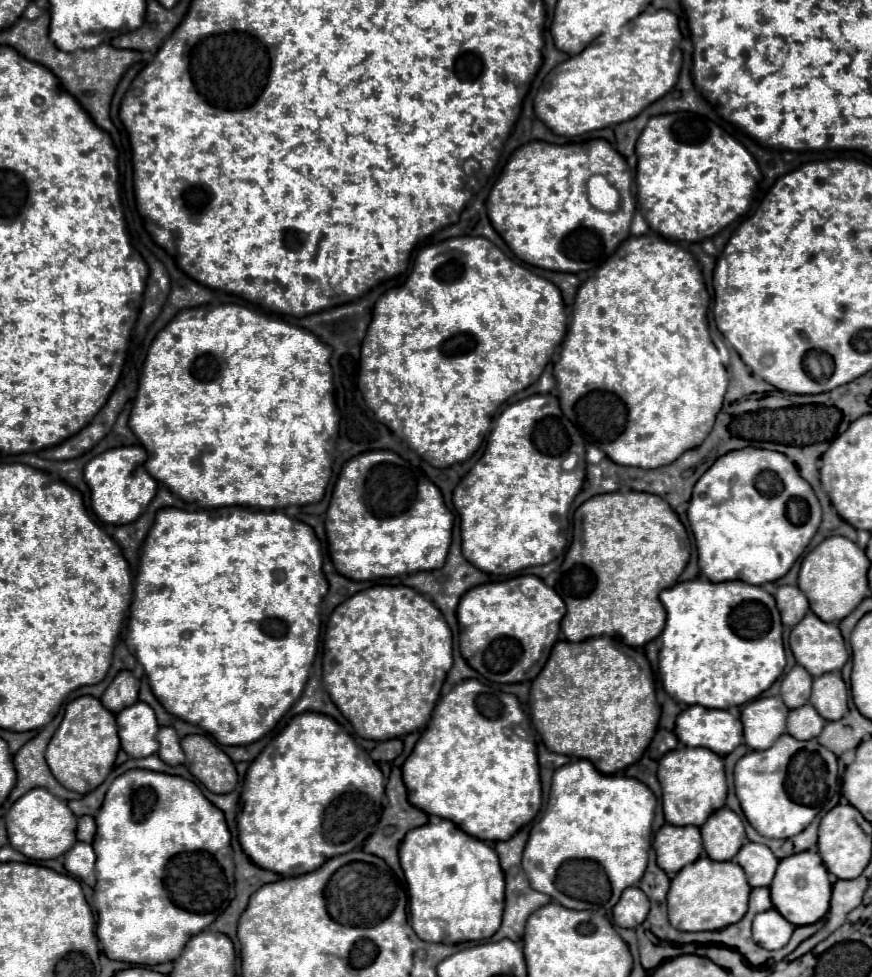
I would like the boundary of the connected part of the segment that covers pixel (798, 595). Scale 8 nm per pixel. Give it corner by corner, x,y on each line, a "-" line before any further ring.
794,585
778,587
774,599
776,599
776,605
780,609
784,625
794,627
808,613
808,599
806,599
806,595

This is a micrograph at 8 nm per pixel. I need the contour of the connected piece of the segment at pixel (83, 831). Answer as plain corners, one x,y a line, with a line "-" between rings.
90,815
80,817
80,819
78,819
78,831
76,831
78,841
92,843
94,833
96,833
96,823
94,823
94,817
90,817

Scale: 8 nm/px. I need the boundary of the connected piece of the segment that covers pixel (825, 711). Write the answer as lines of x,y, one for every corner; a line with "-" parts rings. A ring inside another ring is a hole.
838,671
820,675
812,683
812,701
816,711
826,721
842,719
848,711
848,691
842,681
842,675
-
814,685
816,685
816,705
814,705

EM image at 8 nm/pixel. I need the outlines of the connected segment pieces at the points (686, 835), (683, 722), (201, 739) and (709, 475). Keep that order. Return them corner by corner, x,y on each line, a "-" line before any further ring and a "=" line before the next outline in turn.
664,825
654,837
654,849
658,857
658,867
668,875
678,873
688,863
702,857
702,837
698,827
676,827
=
692,705
676,719
676,737
688,747
706,747
728,755
742,743
742,723
728,711
=
206,735
182,739
188,771
212,793
230,793
238,783
238,773
230,757
=
746,447
744,451
730,451
716,459
716,463
698,479
688,507
688,521
694,533
702,575
712,583
738,579
752,585
764,585
784,577
794,561
804,553
818,531
822,509
812,487
800,477
796,465
786,455

